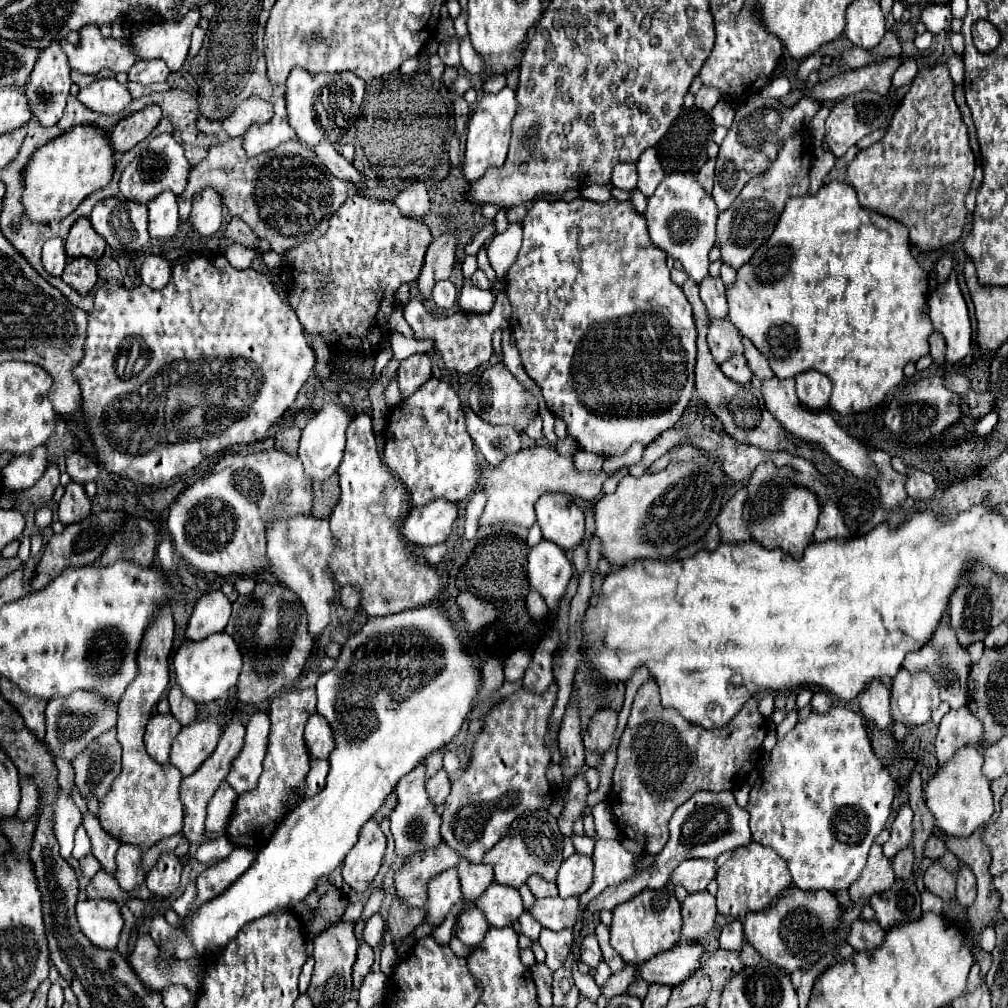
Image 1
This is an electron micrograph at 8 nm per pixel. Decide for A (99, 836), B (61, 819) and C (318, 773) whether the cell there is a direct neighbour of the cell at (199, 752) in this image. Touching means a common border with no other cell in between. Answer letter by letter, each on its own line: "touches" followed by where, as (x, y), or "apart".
A: apart
B: apart
C: apart

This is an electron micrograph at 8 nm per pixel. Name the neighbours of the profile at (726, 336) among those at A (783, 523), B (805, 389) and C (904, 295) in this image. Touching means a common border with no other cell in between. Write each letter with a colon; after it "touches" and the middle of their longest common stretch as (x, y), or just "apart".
A: apart
B: apart
C: touches (735, 326)

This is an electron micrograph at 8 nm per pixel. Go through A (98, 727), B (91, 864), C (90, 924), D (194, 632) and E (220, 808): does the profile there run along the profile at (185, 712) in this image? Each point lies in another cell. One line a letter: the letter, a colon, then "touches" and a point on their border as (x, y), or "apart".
A: apart
B: apart
C: apart
D: apart
E: apart

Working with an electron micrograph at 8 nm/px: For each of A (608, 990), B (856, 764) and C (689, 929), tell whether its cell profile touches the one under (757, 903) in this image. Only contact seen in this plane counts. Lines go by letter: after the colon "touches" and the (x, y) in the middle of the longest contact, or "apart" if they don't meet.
A: apart
B: touches (778, 855)
C: touches (715, 905)

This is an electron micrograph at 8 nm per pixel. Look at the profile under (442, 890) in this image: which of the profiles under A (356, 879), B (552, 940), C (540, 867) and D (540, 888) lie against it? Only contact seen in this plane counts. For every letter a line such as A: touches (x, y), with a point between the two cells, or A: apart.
A: apart
B: apart
C: apart
D: apart

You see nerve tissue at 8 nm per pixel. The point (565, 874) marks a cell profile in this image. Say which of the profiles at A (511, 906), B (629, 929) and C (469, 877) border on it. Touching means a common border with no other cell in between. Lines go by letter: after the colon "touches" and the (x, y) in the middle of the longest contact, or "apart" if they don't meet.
A: apart
B: apart
C: apart

